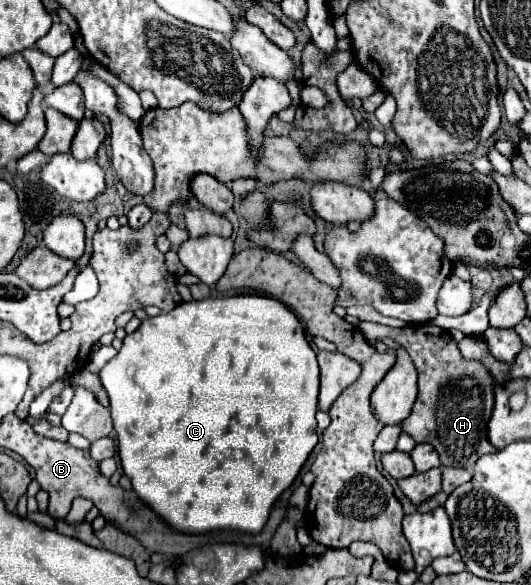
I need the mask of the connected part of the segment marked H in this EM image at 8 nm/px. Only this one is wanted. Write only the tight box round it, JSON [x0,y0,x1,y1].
[359,323,497,471]

